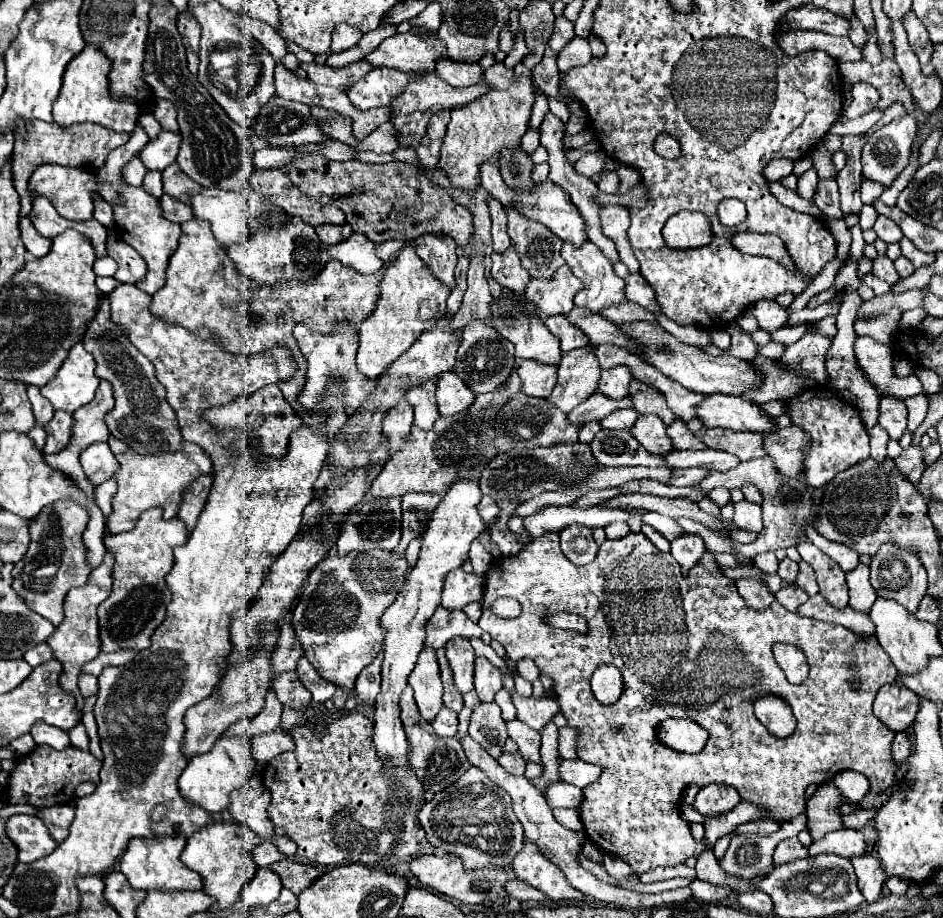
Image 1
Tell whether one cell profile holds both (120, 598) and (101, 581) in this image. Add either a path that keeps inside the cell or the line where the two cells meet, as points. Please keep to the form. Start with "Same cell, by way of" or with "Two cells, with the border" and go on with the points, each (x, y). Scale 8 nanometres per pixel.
Two cells, with the border (102, 652), (100, 648), (98, 606), (112, 593), (112, 570), (115, 564), (112, 553), (106, 550)

